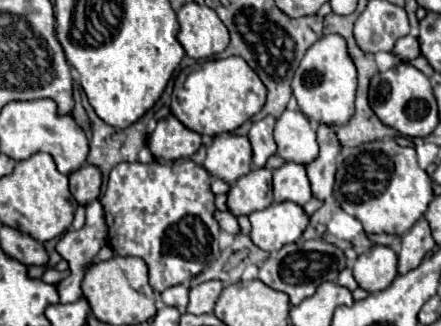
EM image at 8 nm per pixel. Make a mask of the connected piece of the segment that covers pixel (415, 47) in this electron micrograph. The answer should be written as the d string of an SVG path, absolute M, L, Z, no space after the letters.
M408 34L408 36L400 38L400 40L396 42L396 46L394 46L392 54L394 54L394 58L396 58L398 62L420 56L420 42L418 42L418 38L416 38L416 36L412 36L412 34Z

